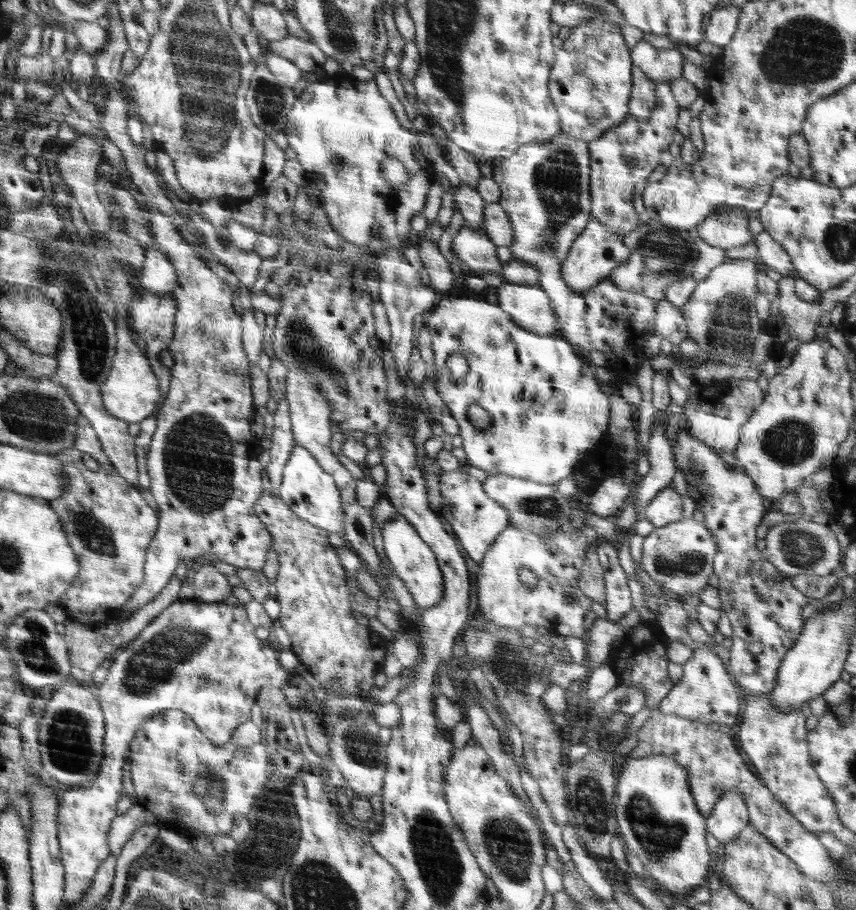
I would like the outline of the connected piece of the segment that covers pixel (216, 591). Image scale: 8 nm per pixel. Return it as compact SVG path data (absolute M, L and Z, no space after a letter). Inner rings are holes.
M204 564L196 568L194 585L194 599L200 601L222 602L223 598L232 594L232 587L226 575L218 571L214 565Z

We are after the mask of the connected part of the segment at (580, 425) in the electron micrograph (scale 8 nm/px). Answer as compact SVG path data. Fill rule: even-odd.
M443 298L440 302L437 302L432 310L428 313L426 327L424 329L424 340L431 347L433 351L434 364L436 365L436 386L437 392L441 396L444 404L448 406L454 420L458 422L460 426L460 436L463 440L463 448L465 450L467 459L465 465L472 465L476 468L481 468L490 475L505 474L508 476L515 476L518 478L524 478L524 480L531 480L532 482L544 483L544 484L556 484L564 478L570 477L571 472L576 468L577 464L581 460L585 460L593 453L594 448L598 446L600 440L605 437L608 430L609 416L611 415L611 401L600 388L598 387L597 377L595 375L595 367L586 361L586 353L580 348L573 346L562 336L552 335L539 335L534 332L530 332L525 328L522 328L518 324L514 324L510 315L504 312L504 309L500 308L496 304L490 304L486 300L476 300L476 298ZM453 352L459 352L466 362L468 362L468 372L463 376L461 381L454 380L449 381L448 372L446 368L446 360L450 358ZM471 404L477 404L492 418L493 425L488 429L471 428L468 418L468 409Z

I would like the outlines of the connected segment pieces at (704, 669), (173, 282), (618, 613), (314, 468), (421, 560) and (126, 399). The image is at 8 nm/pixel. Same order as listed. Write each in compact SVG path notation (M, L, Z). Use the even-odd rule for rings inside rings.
M719 646L712 648L696 648L694 656L683 665L683 676L678 683L660 701L658 712L664 714L678 715L690 720L699 720L709 725L712 722L727 724L729 727L738 725L742 715L740 693L736 688L727 670L718 658Z
M157 246L144 248L144 262L138 271L140 287L150 293L164 295L178 285L178 277L173 264Z
M600 541L595 550L604 571L605 607L610 623L618 622L633 609L631 592L625 570L620 566L617 547L613 543Z
M294 445L285 467L283 468L283 479L281 485L275 488L277 496L284 501L300 517L320 528L328 529L328 532L343 536L343 510L340 493L332 475L329 475L311 455L309 450L303 446Z
M400 513L384 523L381 529L385 554L394 567L396 575L404 581L417 606L423 610L435 607L444 594L443 574L432 549L416 529Z
M115 324L115 330L118 346L111 372L102 388L104 405L110 409L112 416L119 417L120 420L126 420L129 424L140 423L163 402L159 379L150 360L146 360L144 350L132 342L126 324Z

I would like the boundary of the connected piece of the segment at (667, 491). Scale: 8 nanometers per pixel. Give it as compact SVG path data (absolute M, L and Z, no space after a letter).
M669 486L660 490L643 510L642 518L648 519L656 528L682 519L681 496Z

